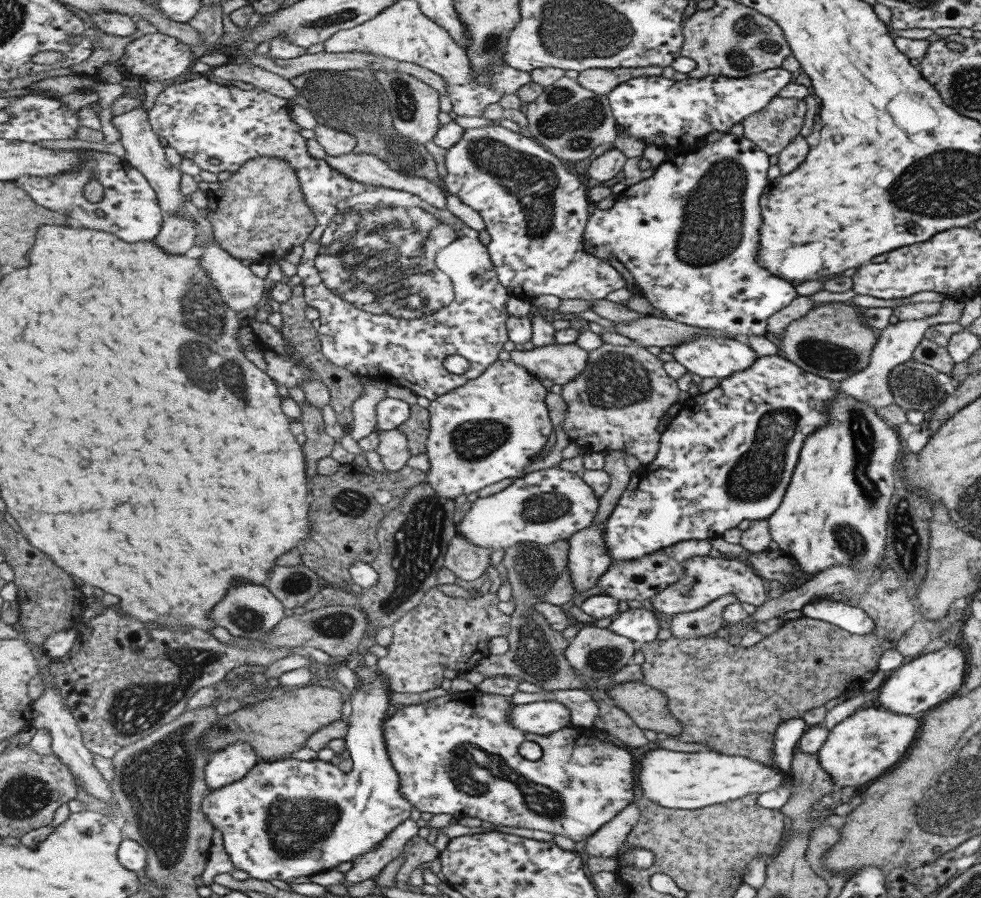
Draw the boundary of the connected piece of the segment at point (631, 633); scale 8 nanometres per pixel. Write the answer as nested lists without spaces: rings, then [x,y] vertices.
[[[622,607],[615,618],[608,621],[609,630],[623,636],[635,644],[651,643],[657,634],[657,620],[651,612],[642,608],[631,609]]]

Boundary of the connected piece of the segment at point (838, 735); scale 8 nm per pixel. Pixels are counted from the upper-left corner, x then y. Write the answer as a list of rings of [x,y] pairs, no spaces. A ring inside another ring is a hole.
[[[867,707],[857,710],[852,716],[843,719],[828,730],[823,744],[816,752],[819,766],[832,780],[835,790],[842,788],[863,788],[877,779],[879,774],[887,772],[887,768],[897,762],[903,752],[907,752],[907,744],[915,738],[915,730],[919,728],[917,719],[907,715],[894,714],[881,708]]]

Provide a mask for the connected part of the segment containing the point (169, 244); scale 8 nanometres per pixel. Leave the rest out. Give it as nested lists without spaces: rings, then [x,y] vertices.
[[[166,216],[162,233],[154,243],[163,247],[168,253],[187,255],[195,246],[195,238],[200,234],[197,224],[185,216]]]

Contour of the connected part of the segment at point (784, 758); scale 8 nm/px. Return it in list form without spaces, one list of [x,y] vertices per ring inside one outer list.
[[[802,718],[784,720],[775,728],[772,734],[772,754],[774,754],[774,766],[782,774],[790,774],[790,762],[799,737],[806,731],[807,724]]]

